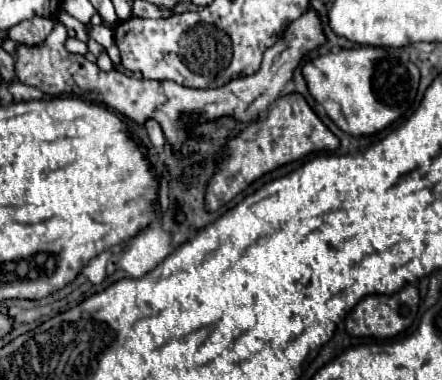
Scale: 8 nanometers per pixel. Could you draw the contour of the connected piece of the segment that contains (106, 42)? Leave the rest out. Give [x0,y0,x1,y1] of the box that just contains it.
[89,25,121,67]

